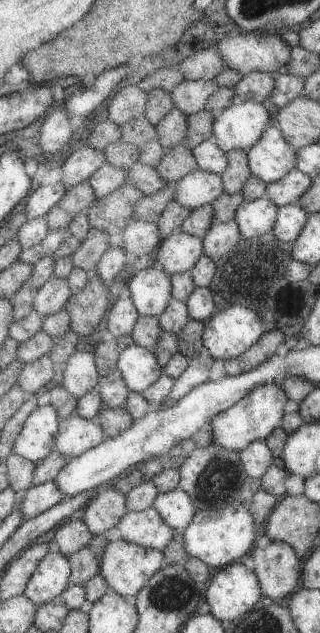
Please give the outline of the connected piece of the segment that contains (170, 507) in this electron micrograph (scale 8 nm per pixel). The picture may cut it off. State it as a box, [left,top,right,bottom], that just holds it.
[151,487,195,531]

